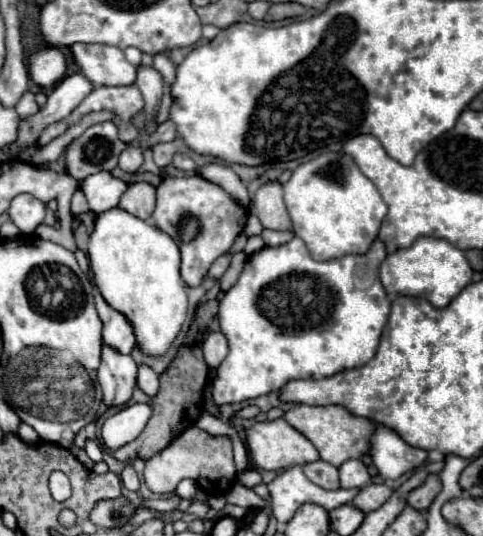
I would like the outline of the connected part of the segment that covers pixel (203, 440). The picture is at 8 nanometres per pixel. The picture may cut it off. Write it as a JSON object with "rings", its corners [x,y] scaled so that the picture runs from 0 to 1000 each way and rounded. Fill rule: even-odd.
{"rings":[[[408,795],[387,799],[375,813],[366,813],[342,840],[321,847],[313,858],[300,862],[300,903],[313,918],[325,922],[350,922],[362,918],[366,903],[379,892],[395,892],[412,903],[412,910],[433,925],[470,922],[482,907],[482,896],[491,896],[487,862],[482,862],[482,828],[470,813],[437,813],[424,802],[412,802]]]}

